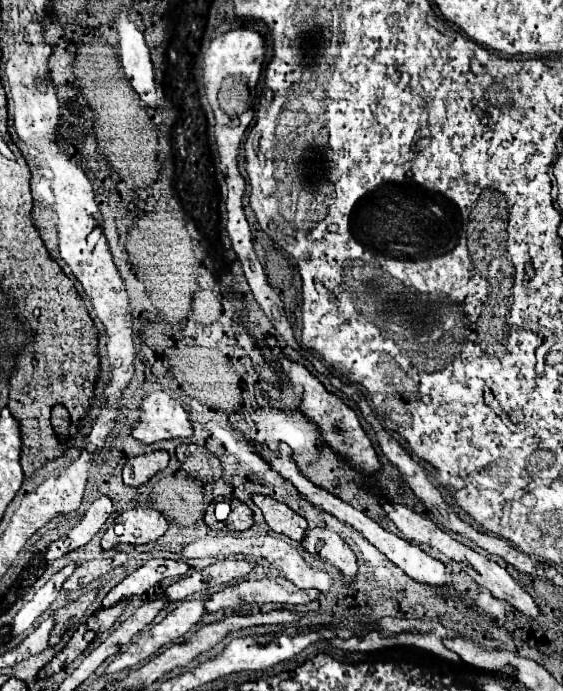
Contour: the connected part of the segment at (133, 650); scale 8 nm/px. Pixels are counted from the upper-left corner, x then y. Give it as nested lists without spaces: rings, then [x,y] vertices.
[[[207,598],[181,600],[179,606],[175,606],[159,624],[151,626],[149,630],[143,630],[135,638],[137,642],[131,642],[121,654],[117,654],[105,672],[113,674],[137,666],[139,662],[153,656],[161,646],[185,636],[207,614],[205,602]]]

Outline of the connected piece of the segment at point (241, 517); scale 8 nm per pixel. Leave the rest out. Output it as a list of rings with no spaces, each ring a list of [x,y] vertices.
[[[229,500],[231,504],[231,514],[225,522],[217,522],[215,514],[213,514],[213,502],[209,504],[207,512],[205,512],[205,524],[213,530],[247,530],[253,524],[253,512],[247,504],[243,504],[241,500]]]

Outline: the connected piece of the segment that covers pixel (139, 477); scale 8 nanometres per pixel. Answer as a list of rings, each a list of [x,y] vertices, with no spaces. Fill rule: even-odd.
[[[165,450],[133,456],[123,466],[123,482],[129,486],[145,484],[149,478],[153,478],[167,464],[169,464],[169,454]]]

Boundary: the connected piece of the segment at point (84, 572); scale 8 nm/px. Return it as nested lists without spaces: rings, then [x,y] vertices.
[[[115,552],[115,556],[111,556],[111,558],[87,560],[87,562],[79,564],[79,566],[75,568],[75,572],[71,574],[71,578],[65,580],[63,588],[67,588],[67,590],[81,590],[81,588],[85,588],[91,580],[95,580],[95,578],[99,578],[99,576],[105,576],[111,568],[125,564],[127,558],[129,558],[127,552]]]

